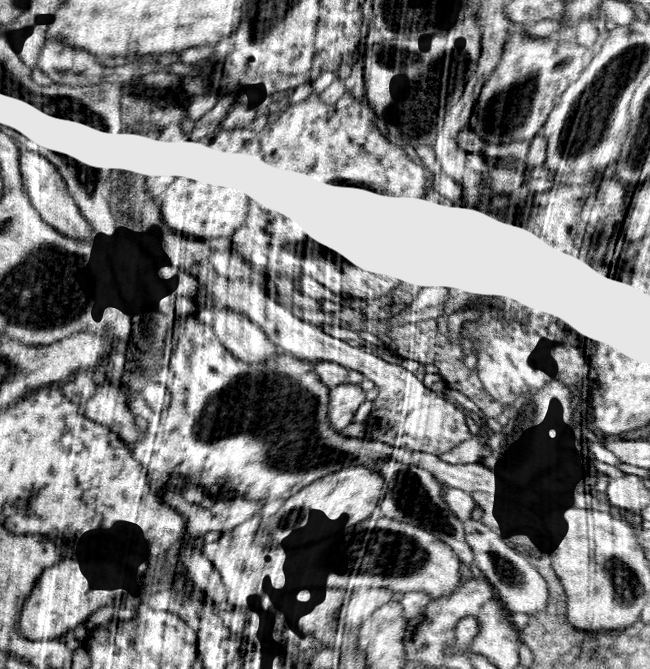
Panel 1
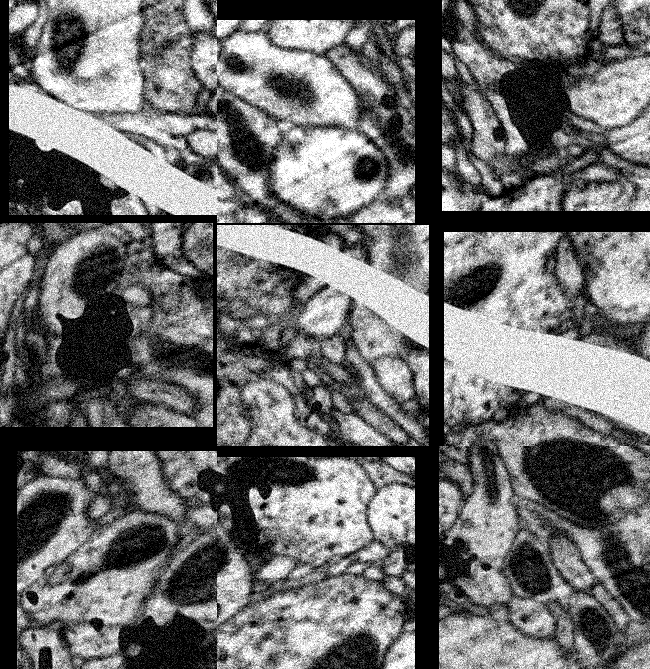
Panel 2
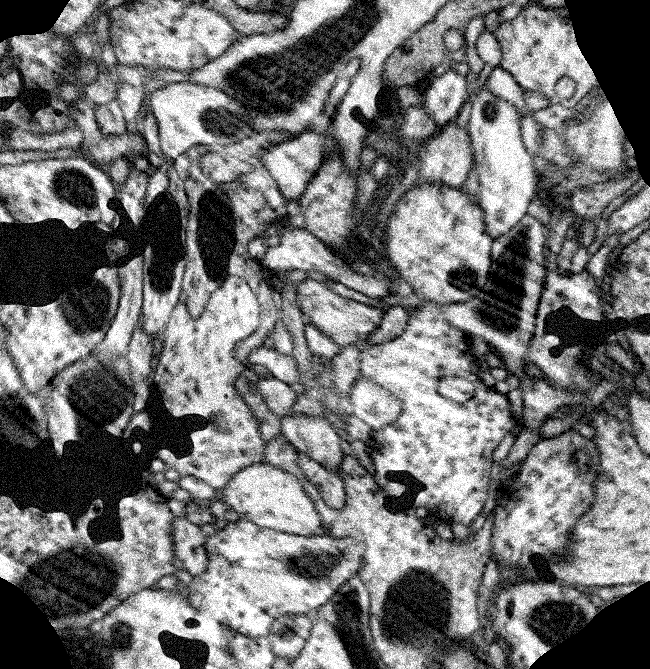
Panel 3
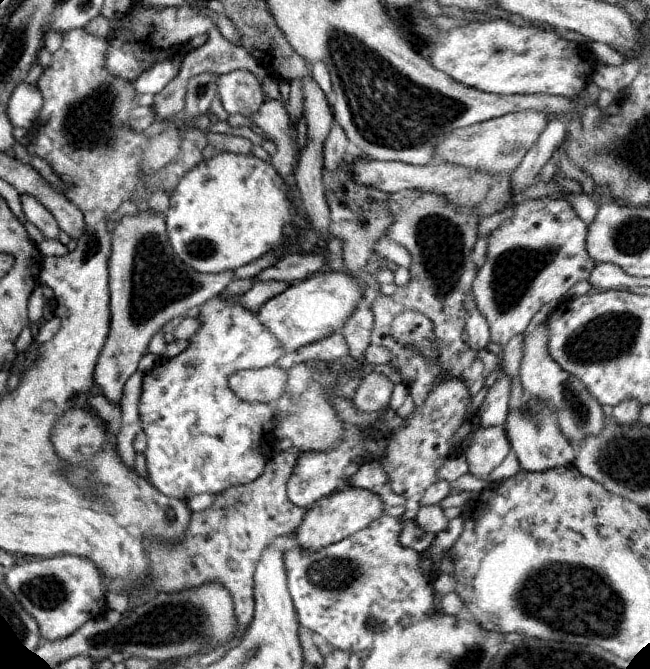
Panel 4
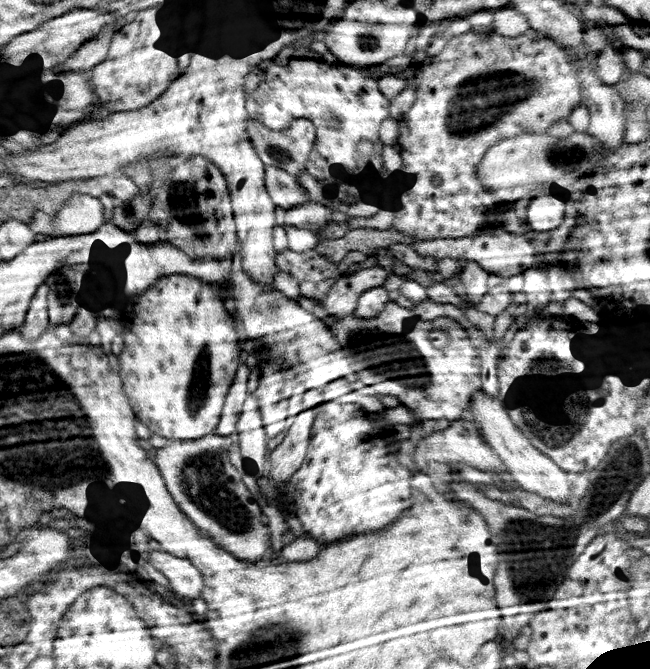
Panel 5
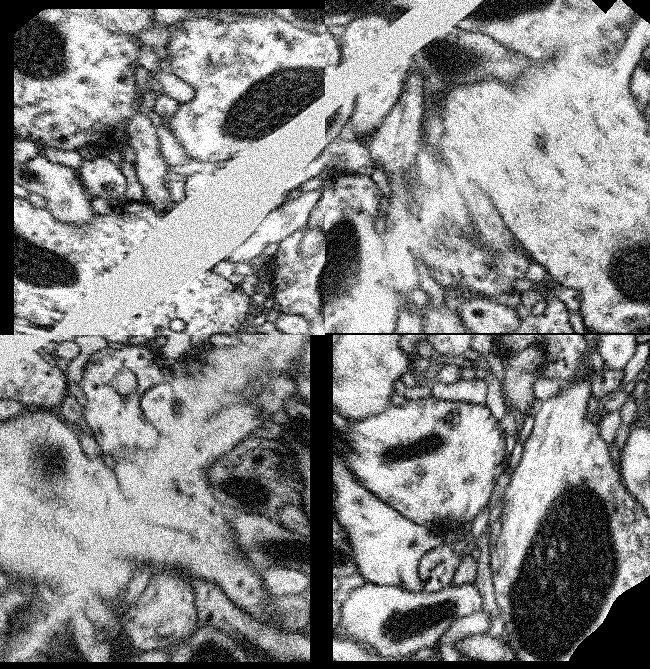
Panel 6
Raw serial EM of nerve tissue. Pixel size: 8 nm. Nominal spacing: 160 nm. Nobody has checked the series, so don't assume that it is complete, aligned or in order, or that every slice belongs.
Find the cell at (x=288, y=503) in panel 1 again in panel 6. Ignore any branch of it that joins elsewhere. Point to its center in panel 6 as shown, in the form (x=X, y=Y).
(x=429, y=465)

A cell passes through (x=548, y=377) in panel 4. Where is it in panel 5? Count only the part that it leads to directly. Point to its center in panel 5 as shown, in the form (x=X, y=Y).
(x=514, y=166)

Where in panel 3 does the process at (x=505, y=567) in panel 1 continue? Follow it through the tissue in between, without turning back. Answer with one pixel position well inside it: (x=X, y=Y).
(x=445, y=96)

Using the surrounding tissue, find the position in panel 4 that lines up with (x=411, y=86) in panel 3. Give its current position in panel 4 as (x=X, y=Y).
(x=271, y=84)

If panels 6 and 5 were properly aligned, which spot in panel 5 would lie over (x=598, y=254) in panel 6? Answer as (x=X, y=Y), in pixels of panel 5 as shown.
(x=322, y=605)

